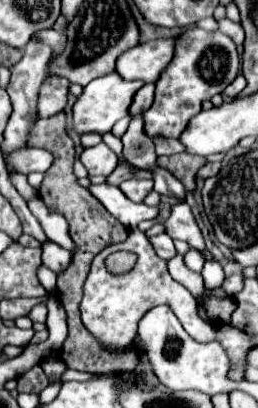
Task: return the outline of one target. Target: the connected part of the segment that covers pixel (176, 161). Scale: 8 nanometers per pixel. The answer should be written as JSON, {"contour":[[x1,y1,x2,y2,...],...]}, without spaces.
{"contour":[[179,153,179,155,171,155,171,157,159,157,157,163,161,167,165,167,167,171,171,171,189,191,195,189,195,175,197,171,207,163,205,157,195,157,189,153]]}

